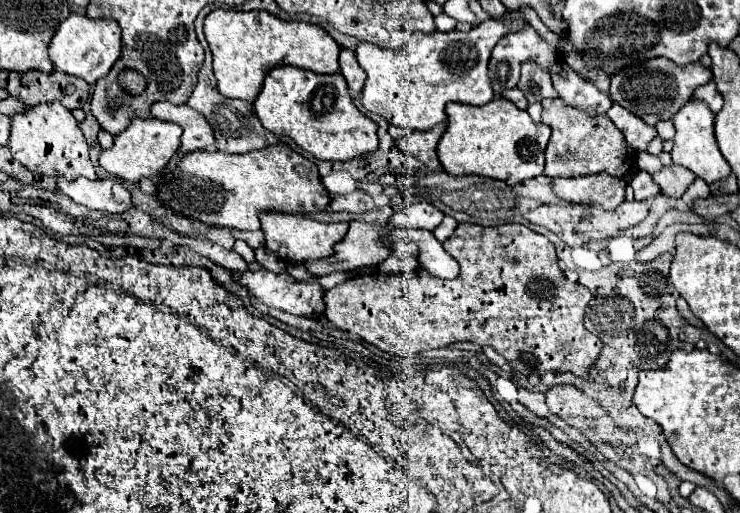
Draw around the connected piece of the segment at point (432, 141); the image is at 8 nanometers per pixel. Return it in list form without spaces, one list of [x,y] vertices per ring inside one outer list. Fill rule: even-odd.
[[[438,123],[436,127],[432,127],[428,131],[408,131],[402,139],[396,141],[396,145],[398,145],[398,149],[402,149],[404,155],[416,157],[430,171],[438,171],[440,161],[436,157],[436,145],[438,145],[444,129],[446,129],[446,123]]]

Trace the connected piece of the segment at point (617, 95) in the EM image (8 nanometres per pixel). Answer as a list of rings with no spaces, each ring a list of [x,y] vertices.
[[[654,57],[654,59],[642,61],[632,69],[622,69],[614,73],[610,81],[610,97],[614,103],[638,115],[644,123],[656,125],[662,119],[672,119],[680,111],[680,107],[692,99],[696,87],[708,83],[710,79],[712,79],[712,71],[702,63],[680,67],[670,59]]]

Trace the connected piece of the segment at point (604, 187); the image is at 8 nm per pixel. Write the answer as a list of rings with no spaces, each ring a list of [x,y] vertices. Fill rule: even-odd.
[[[596,173],[572,179],[554,179],[552,189],[560,199],[566,201],[612,209],[624,201],[626,181],[608,173]]]

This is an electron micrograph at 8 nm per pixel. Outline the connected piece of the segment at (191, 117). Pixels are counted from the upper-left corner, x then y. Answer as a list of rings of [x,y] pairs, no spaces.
[[[158,101],[150,105],[150,113],[156,119],[178,123],[184,129],[182,147],[178,153],[180,157],[198,149],[214,149],[216,139],[212,127],[208,125],[202,113],[190,109],[188,105],[172,105],[168,101]]]

